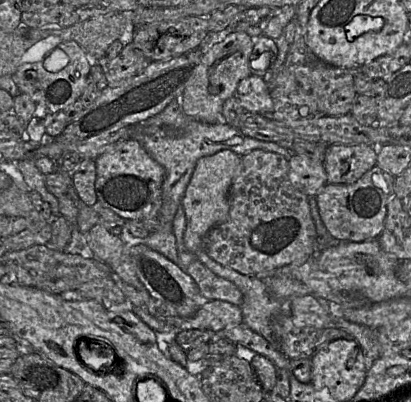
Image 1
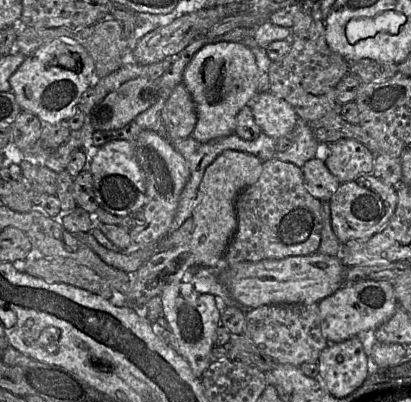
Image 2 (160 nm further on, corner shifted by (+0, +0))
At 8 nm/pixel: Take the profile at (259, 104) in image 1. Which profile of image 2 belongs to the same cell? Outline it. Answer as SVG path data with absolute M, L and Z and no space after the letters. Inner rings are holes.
M270 91L259 92L250 107L263 133L274 139L292 138L300 119L287 101Z

